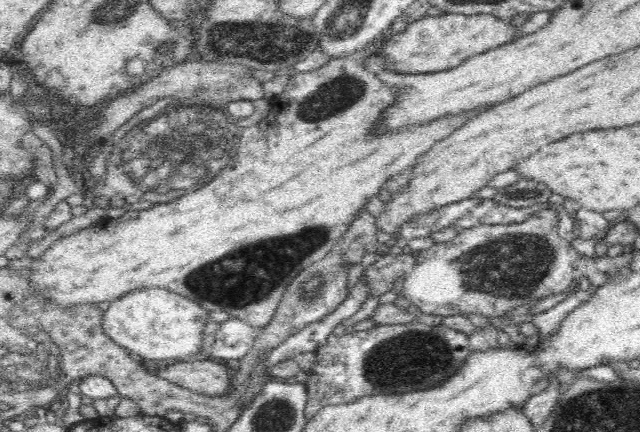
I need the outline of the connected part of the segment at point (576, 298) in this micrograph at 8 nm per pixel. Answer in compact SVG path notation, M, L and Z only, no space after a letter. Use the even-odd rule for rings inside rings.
M591 287L588 290L579 289L577 292L569 295L566 299L559 302L554 307L547 309L541 314L536 314L532 317L532 321L537 326L540 334L540 342L550 333L555 333L559 329L560 322L582 302L591 298L594 289Z

